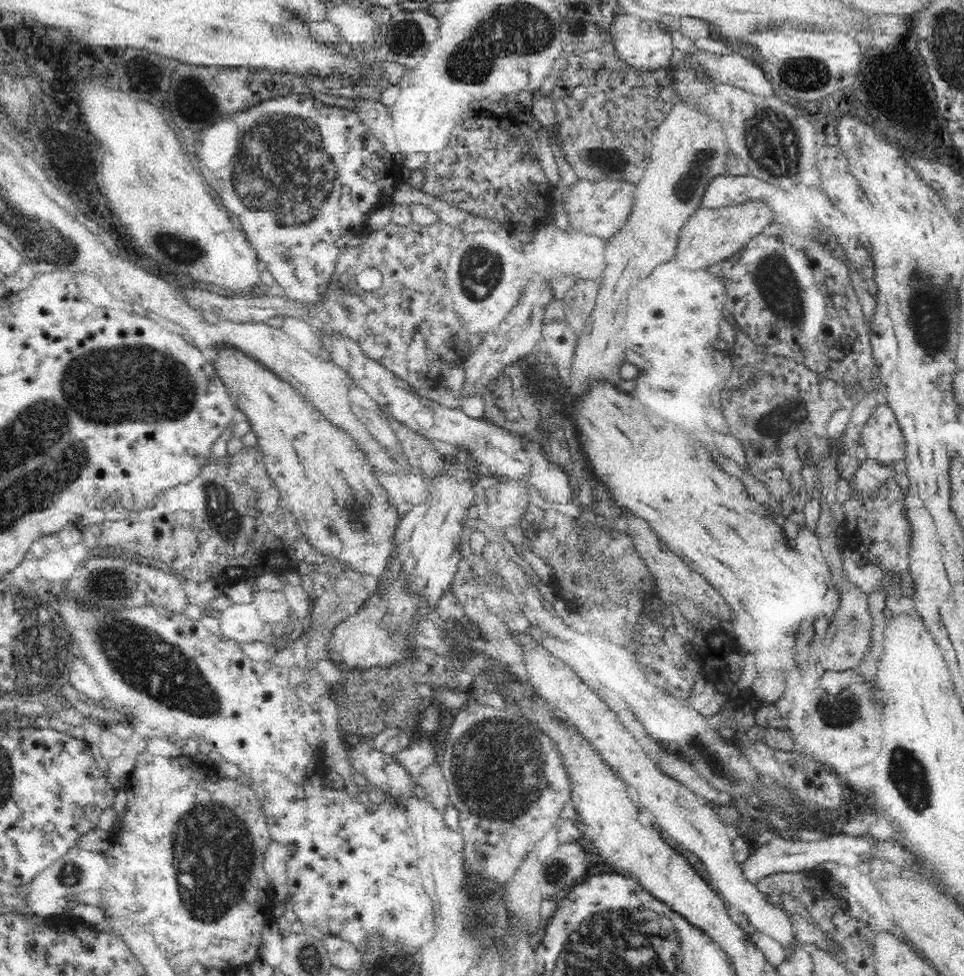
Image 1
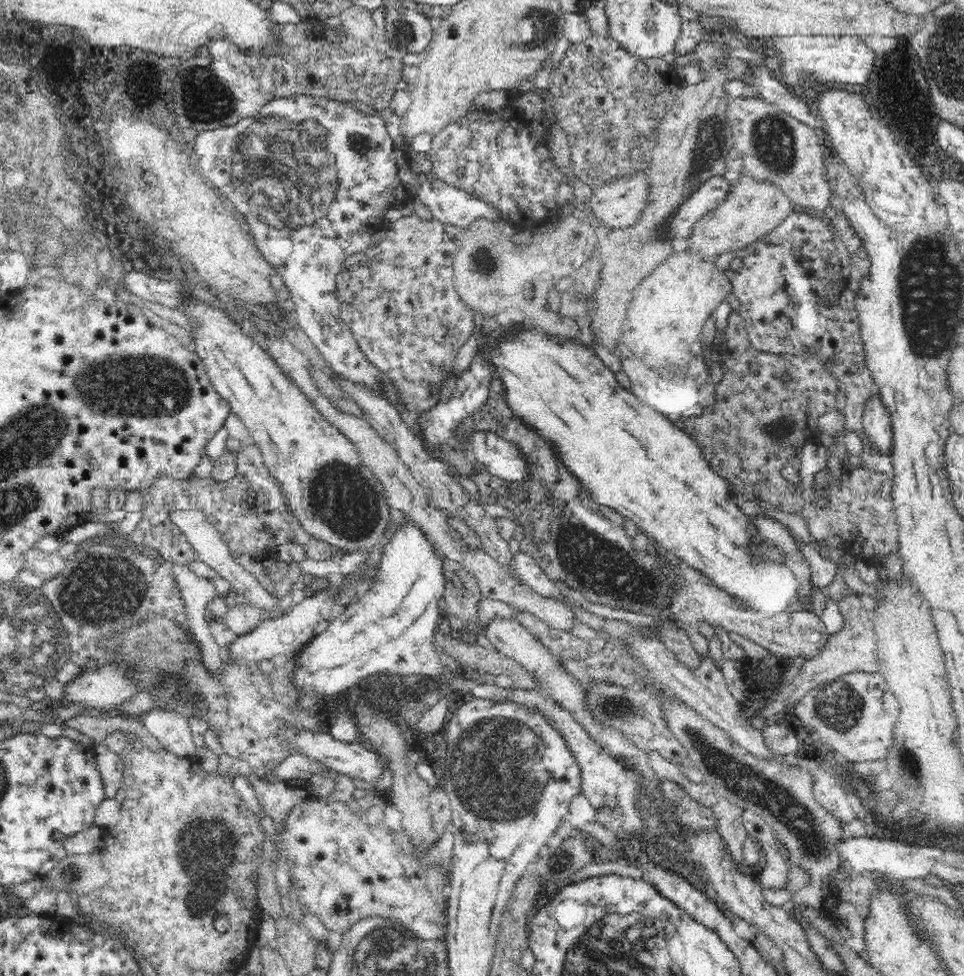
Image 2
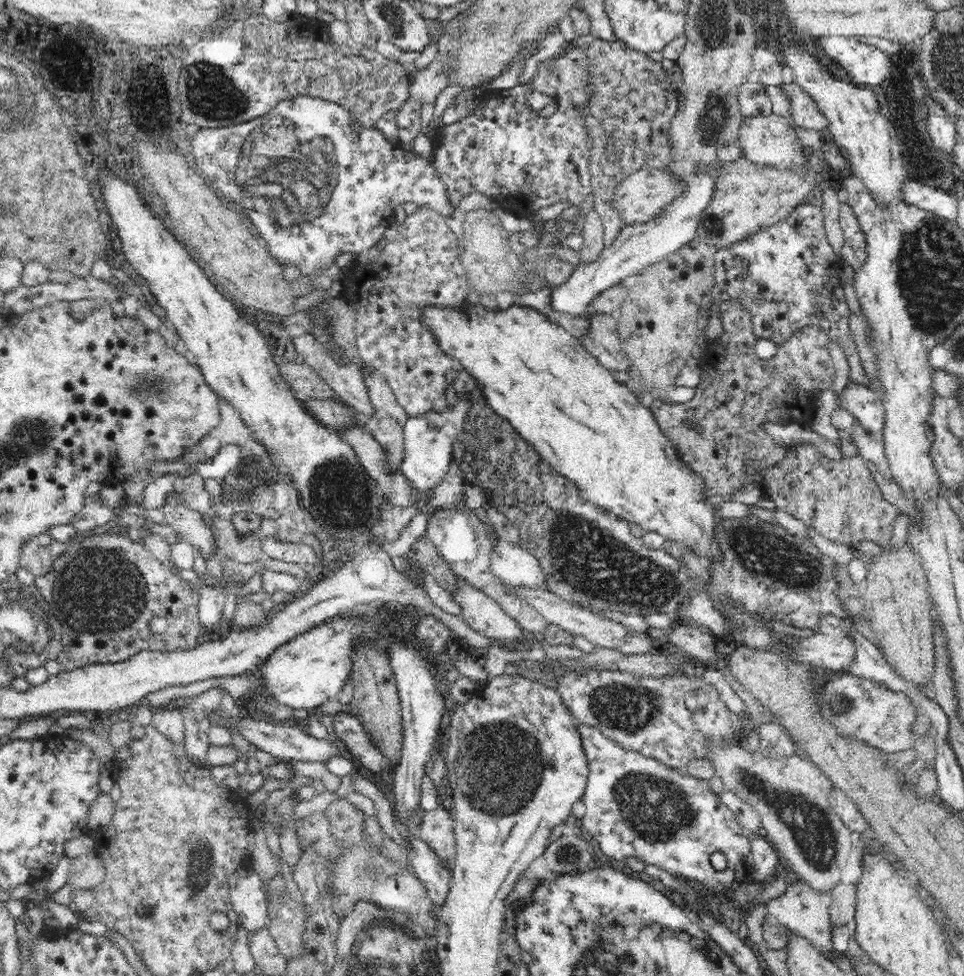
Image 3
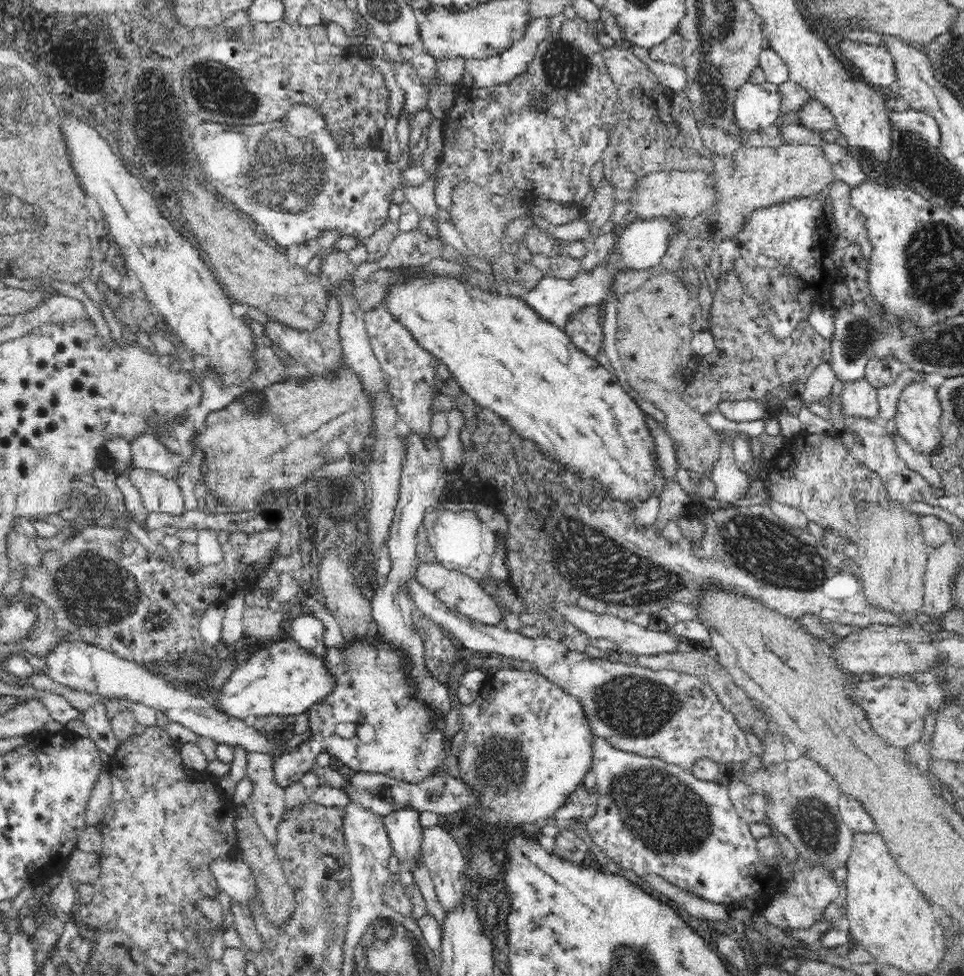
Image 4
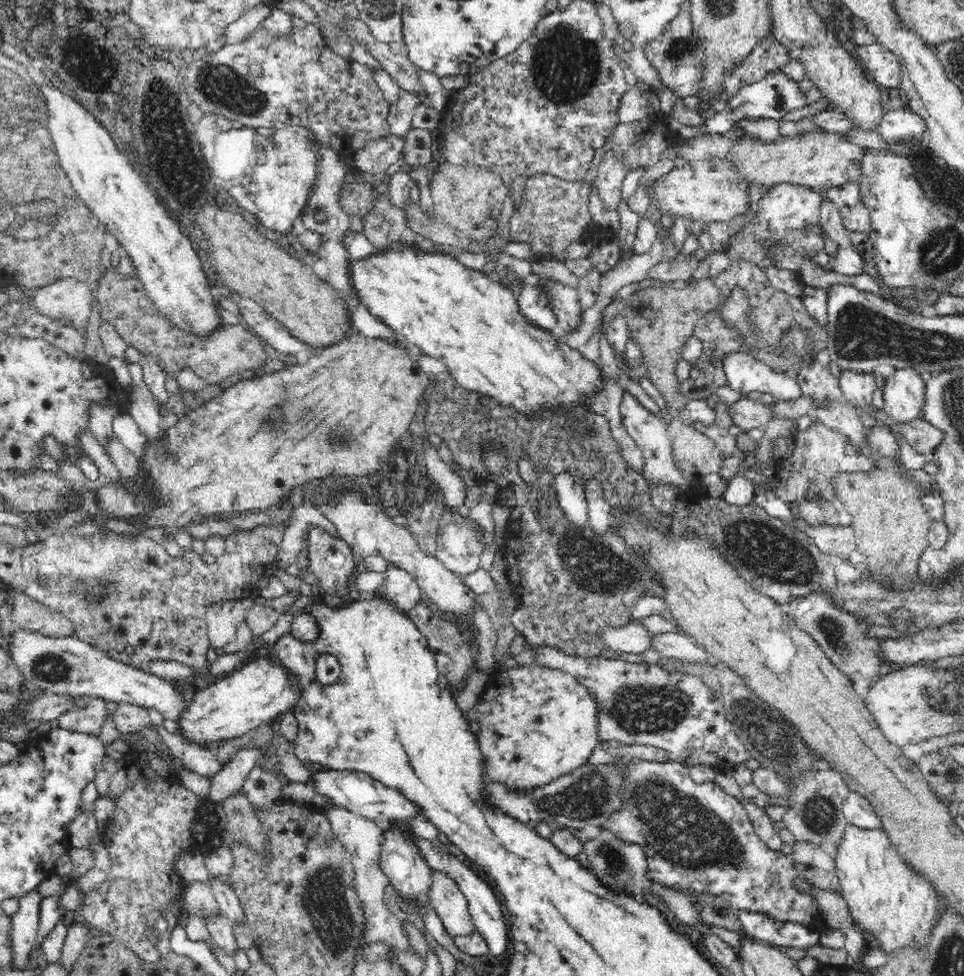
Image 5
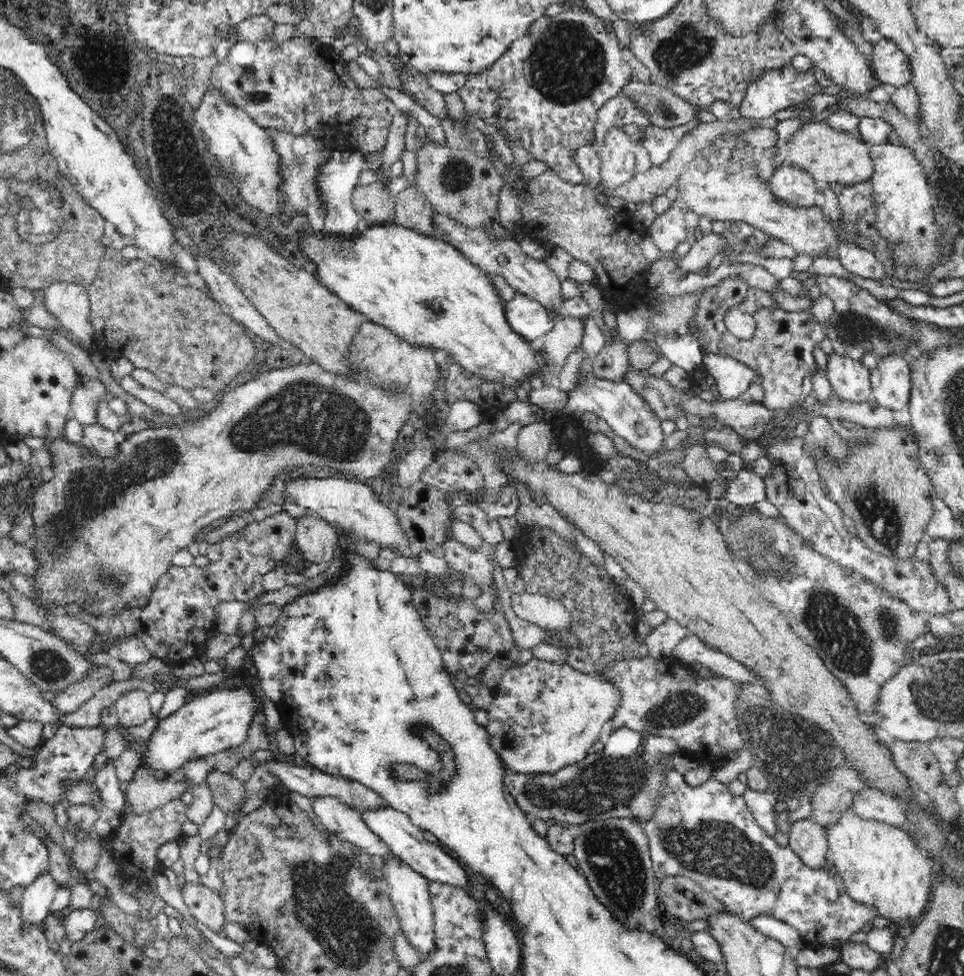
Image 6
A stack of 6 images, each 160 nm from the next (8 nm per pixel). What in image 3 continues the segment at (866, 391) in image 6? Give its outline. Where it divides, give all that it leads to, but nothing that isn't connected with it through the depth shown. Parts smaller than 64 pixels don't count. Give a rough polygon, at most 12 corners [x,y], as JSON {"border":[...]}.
{"border":[[849,383],[840,396],[866,431],[882,438],[886,417],[874,389]]}

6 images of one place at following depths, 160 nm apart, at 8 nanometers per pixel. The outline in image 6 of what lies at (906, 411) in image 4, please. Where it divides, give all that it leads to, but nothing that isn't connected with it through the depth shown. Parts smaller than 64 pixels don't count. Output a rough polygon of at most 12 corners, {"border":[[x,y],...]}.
{"border":[[902,357],[878,360],[873,400],[898,412],[908,408],[911,366]]}

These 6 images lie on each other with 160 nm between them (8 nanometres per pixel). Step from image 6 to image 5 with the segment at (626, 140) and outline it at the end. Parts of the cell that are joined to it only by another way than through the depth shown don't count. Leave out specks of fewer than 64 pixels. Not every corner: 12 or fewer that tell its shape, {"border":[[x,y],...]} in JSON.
{"border":[[604,153],[594,183],[602,206],[616,210],[627,168]]}

